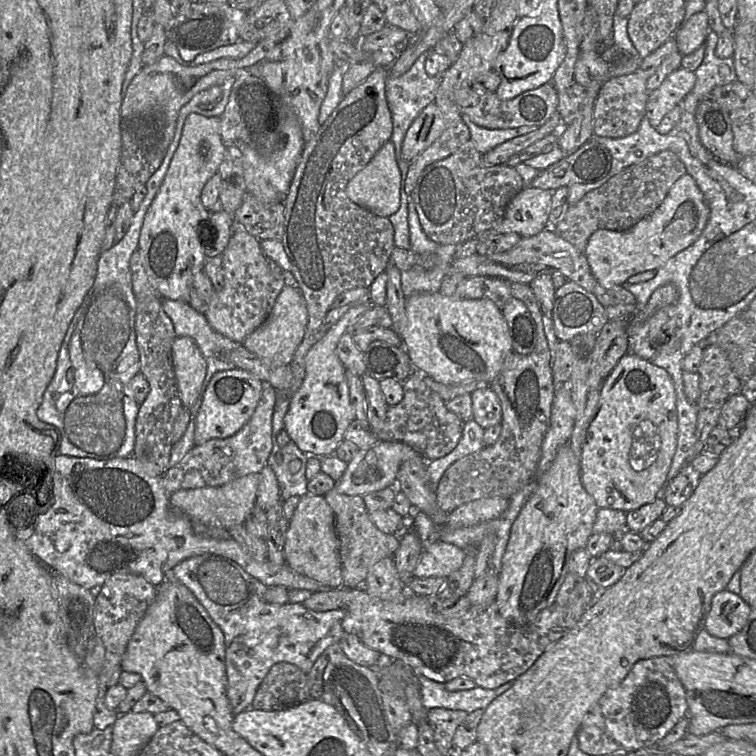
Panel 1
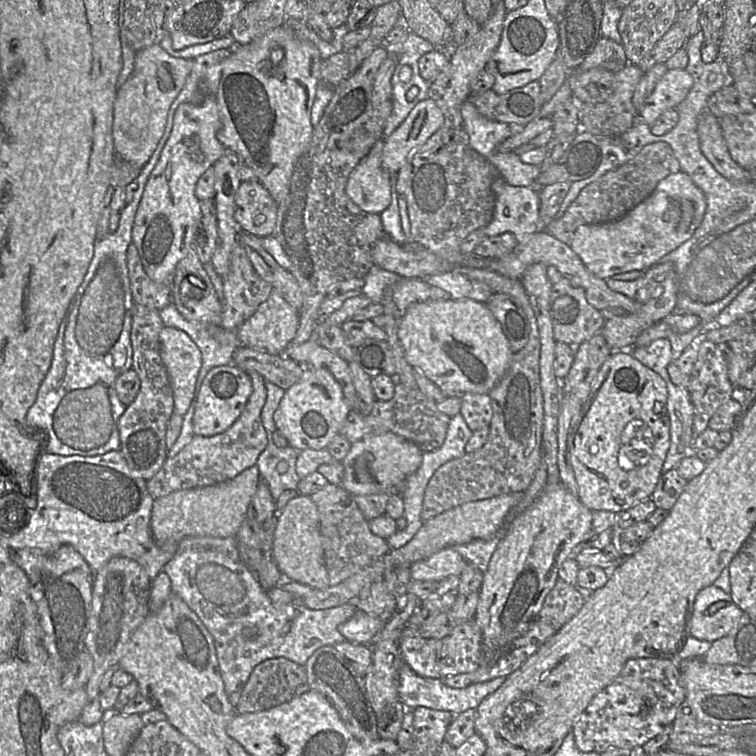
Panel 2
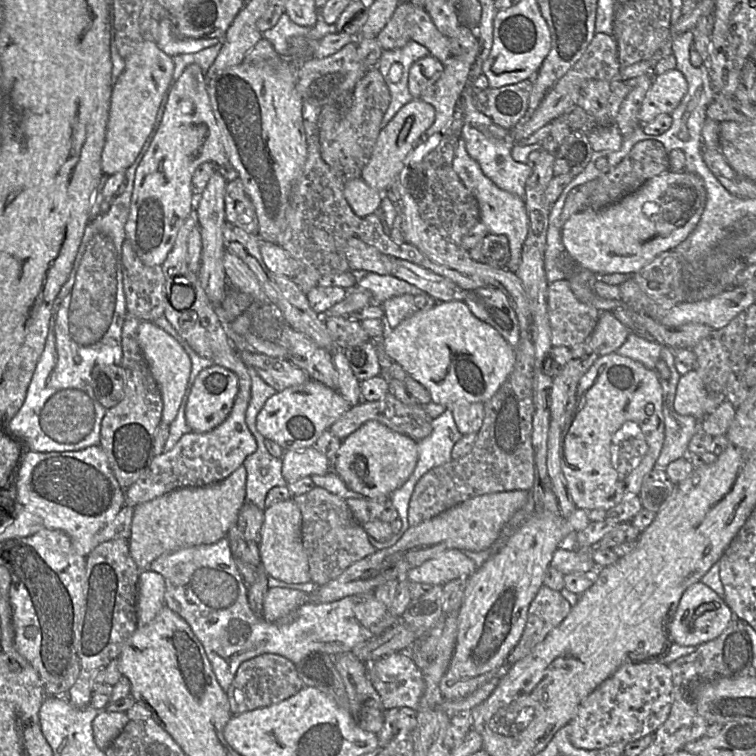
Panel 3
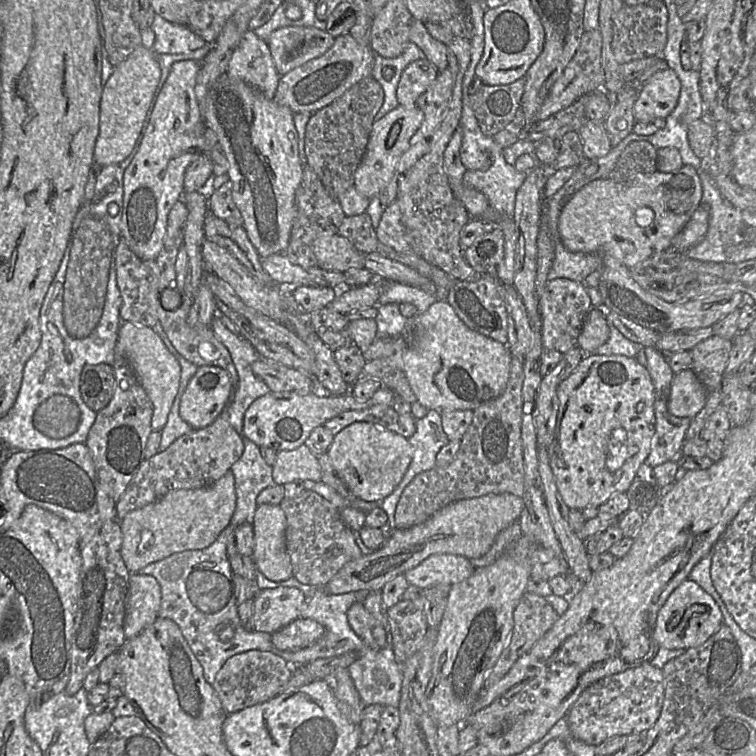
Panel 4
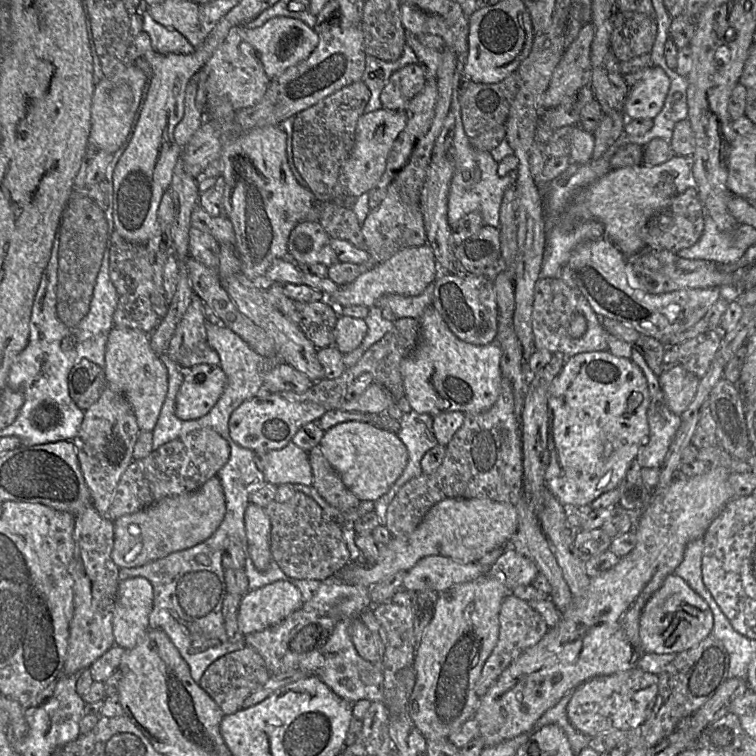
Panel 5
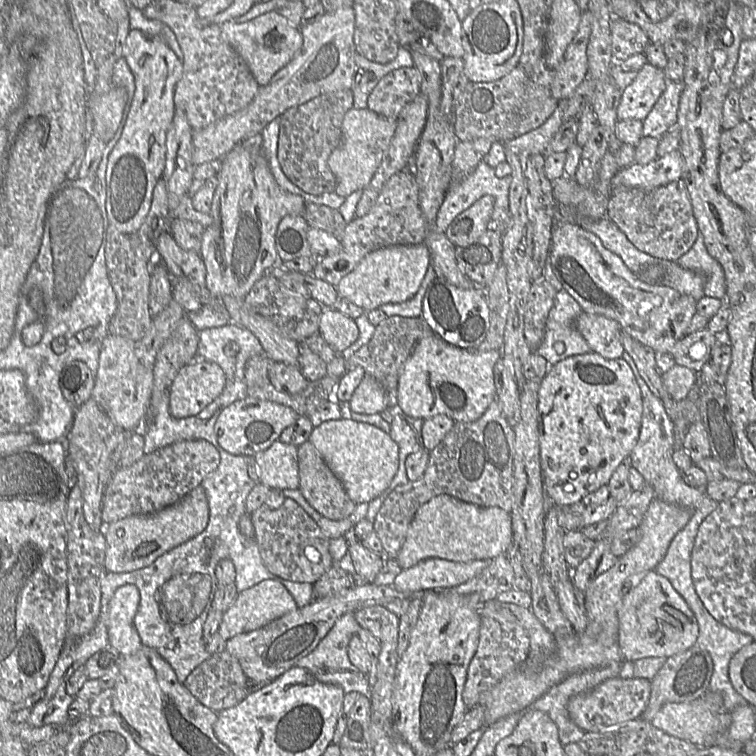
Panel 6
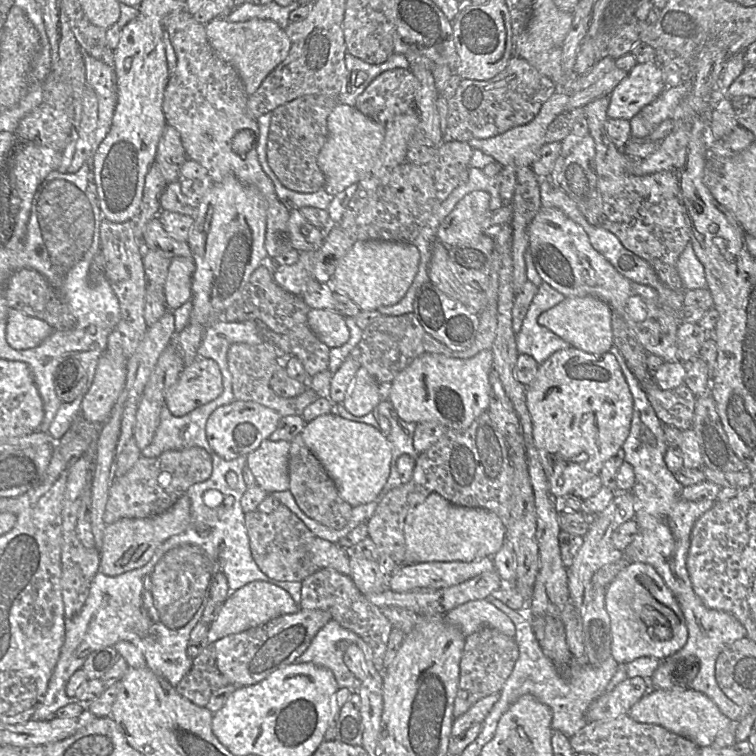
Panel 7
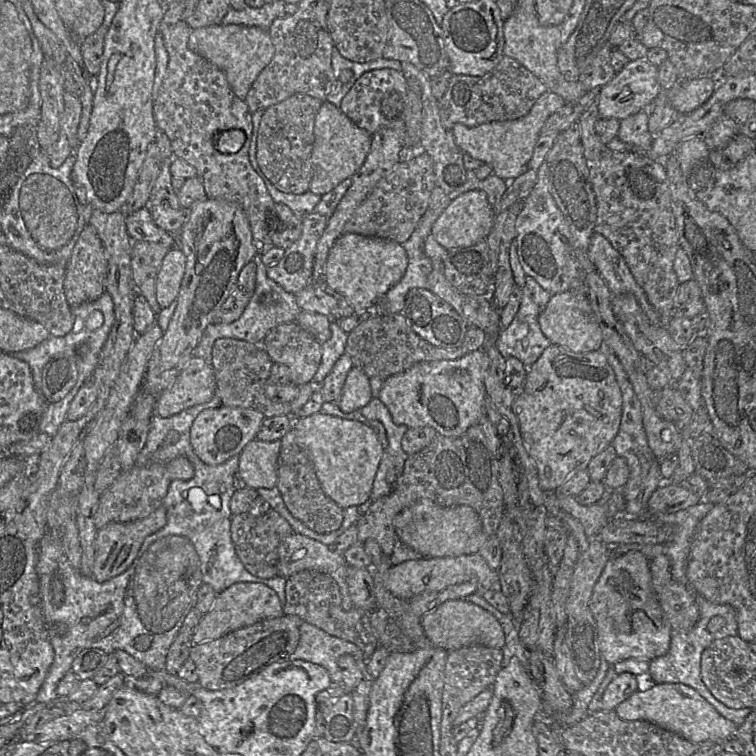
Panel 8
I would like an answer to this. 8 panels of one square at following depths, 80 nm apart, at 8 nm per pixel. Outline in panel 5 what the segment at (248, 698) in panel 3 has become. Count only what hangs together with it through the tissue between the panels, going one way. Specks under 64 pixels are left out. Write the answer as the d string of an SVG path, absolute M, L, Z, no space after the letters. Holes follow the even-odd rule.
M251 647L230 652L215 660L203 673L199 686L216 702L224 715L244 709L244 701L271 678L261 655Z

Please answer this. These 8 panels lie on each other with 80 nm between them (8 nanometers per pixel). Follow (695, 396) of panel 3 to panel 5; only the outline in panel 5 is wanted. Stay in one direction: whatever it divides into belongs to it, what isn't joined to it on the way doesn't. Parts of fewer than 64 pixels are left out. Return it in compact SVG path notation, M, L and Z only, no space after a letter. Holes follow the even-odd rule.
M679 364L662 372L659 384L669 409L680 416L693 401L699 379Z

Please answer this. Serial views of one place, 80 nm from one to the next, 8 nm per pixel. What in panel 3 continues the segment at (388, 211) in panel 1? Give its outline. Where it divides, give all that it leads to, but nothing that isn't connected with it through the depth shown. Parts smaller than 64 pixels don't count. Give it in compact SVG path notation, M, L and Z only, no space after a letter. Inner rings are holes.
M361 177L345 184L344 196L356 215L361 218L376 213L383 199L383 192L371 188Z

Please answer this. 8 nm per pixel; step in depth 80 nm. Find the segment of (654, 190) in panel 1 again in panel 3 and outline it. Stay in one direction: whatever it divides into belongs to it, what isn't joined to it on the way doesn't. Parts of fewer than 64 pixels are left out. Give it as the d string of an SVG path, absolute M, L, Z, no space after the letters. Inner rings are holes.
M643 140L636 143L623 160L607 174L571 190L560 216L561 231L574 214L605 210L640 189L651 178L668 172L669 168L669 151L660 141Z

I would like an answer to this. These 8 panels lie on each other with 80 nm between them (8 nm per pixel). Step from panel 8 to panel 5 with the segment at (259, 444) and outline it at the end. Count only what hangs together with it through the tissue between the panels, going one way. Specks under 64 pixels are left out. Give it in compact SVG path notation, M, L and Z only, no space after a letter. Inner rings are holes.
M290 443L288 446L268 452L266 466L262 470L267 484L303 484L313 482L308 452Z

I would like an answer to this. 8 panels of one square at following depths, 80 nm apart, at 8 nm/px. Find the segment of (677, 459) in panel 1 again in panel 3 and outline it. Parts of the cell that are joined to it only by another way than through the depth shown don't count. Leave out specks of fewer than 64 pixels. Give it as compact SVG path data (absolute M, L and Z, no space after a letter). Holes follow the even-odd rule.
M672 372L669 379L661 380L663 390L662 413L665 424L665 437L655 469L665 469L671 462L683 457L688 452L688 444L698 429L699 420L690 415L678 414L674 409L674 399L677 383L680 378L678 372Z

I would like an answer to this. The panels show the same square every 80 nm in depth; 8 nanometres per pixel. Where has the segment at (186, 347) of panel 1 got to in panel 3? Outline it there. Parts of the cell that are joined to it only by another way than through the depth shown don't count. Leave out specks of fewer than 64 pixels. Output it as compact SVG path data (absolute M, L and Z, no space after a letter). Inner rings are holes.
M140 321L137 340L161 393L163 401L161 423L170 425L177 416L187 388L192 368L190 356L177 339L149 321Z

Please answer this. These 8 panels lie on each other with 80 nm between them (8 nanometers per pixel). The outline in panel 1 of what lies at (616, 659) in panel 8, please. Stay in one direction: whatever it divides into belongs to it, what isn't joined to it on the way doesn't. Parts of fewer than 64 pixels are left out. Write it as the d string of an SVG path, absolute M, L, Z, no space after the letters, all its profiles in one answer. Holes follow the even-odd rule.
M723 590L717 592L703 619L703 629L710 635L729 639L745 625L752 606L739 594Z

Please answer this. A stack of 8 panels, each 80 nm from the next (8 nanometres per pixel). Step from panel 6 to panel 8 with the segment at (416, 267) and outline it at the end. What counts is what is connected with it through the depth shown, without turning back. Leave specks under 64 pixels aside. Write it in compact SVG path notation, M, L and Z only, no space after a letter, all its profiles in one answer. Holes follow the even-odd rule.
M356 233L342 234L331 247L324 268L328 287L342 294L355 312L369 312L404 276L408 256L402 243Z

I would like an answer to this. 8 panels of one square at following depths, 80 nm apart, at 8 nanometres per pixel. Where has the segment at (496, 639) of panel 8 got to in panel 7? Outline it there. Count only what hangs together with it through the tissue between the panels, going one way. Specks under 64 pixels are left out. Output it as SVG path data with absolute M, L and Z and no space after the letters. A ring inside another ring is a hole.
M485 600L469 601L443 615L444 620L456 627L467 637L474 632L490 627L513 638L513 621L493 603Z

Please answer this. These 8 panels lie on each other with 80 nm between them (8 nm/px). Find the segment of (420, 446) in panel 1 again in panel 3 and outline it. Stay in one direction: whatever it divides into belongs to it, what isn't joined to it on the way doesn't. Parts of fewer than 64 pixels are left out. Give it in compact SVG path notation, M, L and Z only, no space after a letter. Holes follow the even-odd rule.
M387 393L385 398L381 400L364 401L352 406L352 408L345 412L329 430L335 436L343 440L367 421L377 421L389 429L406 435L418 442L431 434L433 430L431 425L432 419L433 418L425 412L421 404L404 404L392 394Z

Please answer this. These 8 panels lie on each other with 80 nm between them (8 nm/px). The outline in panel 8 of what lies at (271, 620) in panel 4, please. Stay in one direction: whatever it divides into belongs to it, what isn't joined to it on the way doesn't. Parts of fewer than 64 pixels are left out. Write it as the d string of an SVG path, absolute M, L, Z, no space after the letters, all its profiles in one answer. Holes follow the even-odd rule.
M252 582L235 583L217 594L212 608L202 616L195 628L192 642L200 644L215 640L237 629L283 615L283 604L279 596L267 585Z

